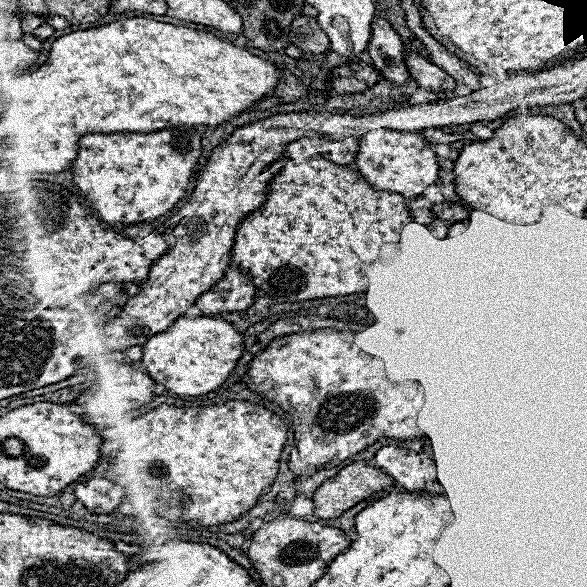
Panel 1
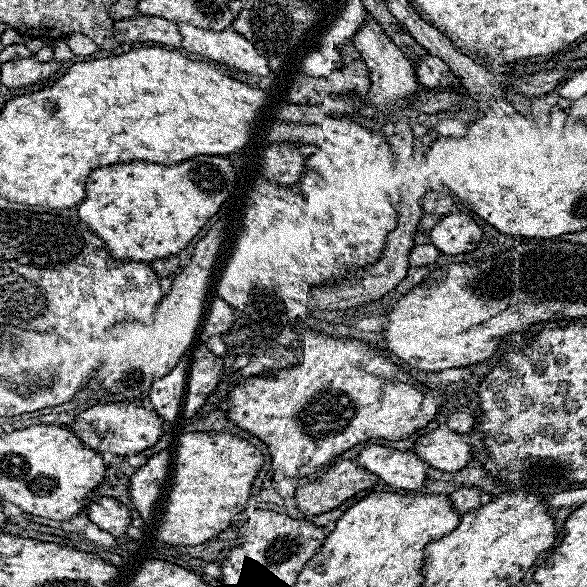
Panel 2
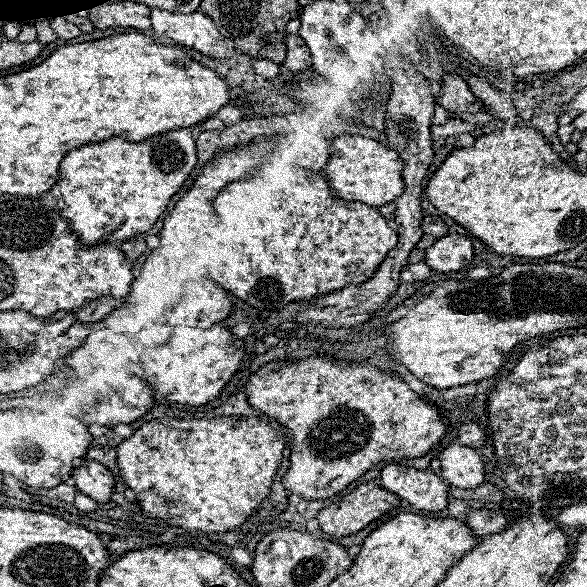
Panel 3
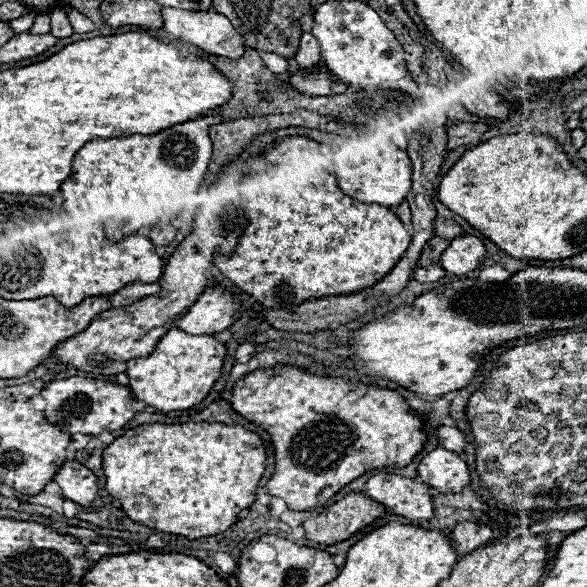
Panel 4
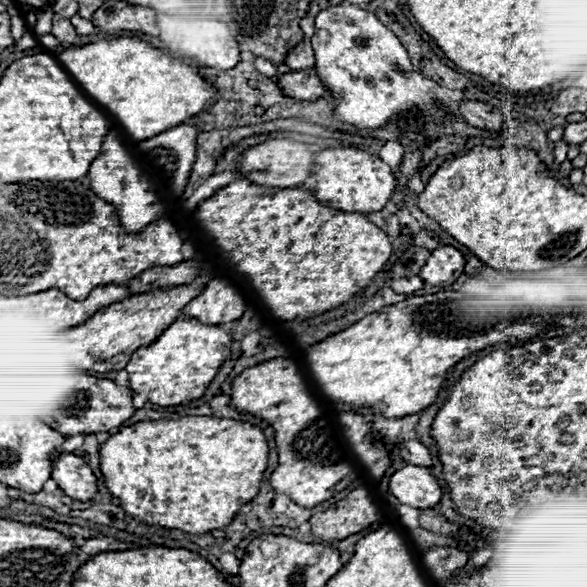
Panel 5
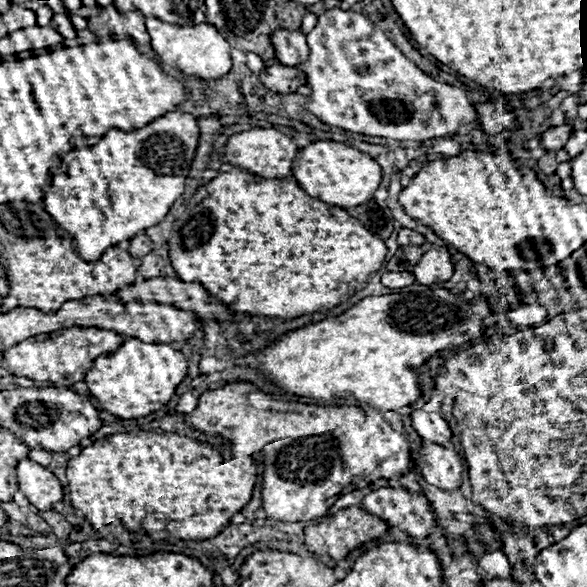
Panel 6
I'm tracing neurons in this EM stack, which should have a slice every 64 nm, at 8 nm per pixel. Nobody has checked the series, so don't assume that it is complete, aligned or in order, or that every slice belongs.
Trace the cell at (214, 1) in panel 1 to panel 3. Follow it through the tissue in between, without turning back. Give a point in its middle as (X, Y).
(197, 31)

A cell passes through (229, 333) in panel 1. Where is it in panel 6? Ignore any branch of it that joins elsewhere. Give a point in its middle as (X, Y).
(141, 379)

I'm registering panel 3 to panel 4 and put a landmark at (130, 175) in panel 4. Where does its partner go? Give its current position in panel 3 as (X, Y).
(118, 180)

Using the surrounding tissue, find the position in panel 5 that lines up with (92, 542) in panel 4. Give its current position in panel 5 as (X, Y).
(94, 539)

